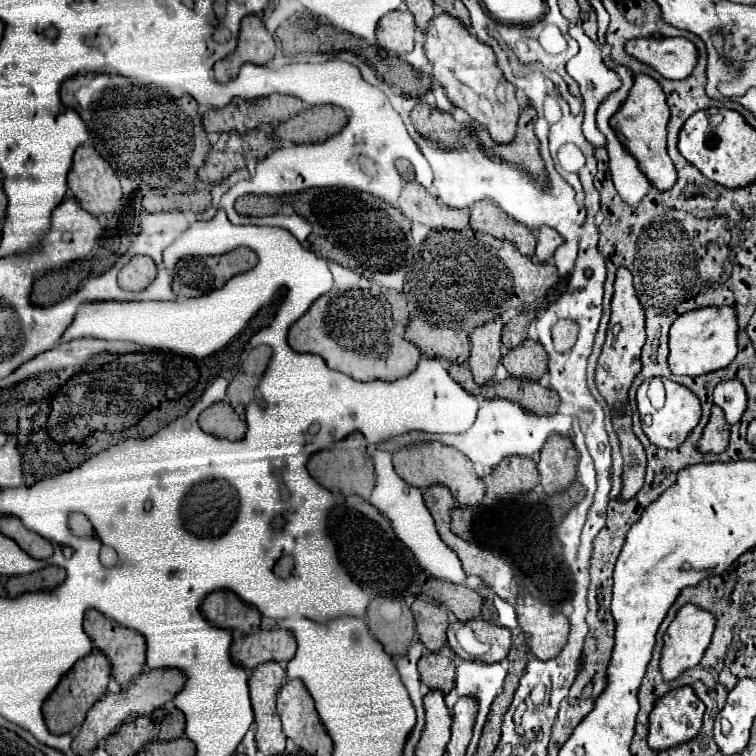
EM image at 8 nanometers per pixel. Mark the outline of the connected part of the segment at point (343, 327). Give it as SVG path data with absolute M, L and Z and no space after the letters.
M368 281L368 285L358 291L348 289L340 293L340 289L332 289L316 299L312 307L292 325L290 347L300 353L322 355L330 369L350 375L356 381L400 379L416 367L422 355L418 347L396 333L390 305L380 291L380 285L374 281Z

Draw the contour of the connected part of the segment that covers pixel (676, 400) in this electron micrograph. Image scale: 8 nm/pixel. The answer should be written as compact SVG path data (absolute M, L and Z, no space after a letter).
M664 379L666 403L664 403L664 407L654 409L652 403L650 403L650 399L648 399L648 395L646 395L646 385L648 385L648 381L644 381L644 383L638 387L638 393L636 393L638 411L640 411L640 417L642 417L642 429L644 429L646 437L650 439L650 443L654 443L656 447L676 449L678 445L682 445L682 441L688 437L688 433L698 425L700 415L702 415L700 401L698 401L698 397L696 397L688 387L684 387L684 385L676 383L676 381Z

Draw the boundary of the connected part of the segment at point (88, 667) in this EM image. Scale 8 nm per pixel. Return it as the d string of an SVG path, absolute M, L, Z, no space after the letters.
M94 649L90 655L82 657L66 675L62 675L60 683L56 685L56 689L48 695L48 699L44 701L42 705L42 713L44 713L44 721L46 721L46 727L56 733L56 735L62 735L62 733L72 733L76 731L82 721L86 719L86 713L88 709L104 697L106 693L106 685L110 681L110 661L106 659L106 655L102 655L102 651Z

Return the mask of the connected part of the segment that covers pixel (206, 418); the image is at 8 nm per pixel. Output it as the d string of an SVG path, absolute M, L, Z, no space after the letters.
M218 401L218 403L210 405L206 411L202 411L198 417L198 425L206 433L216 435L216 437L224 437L224 439L232 439L232 441L244 437L244 421L224 401Z

